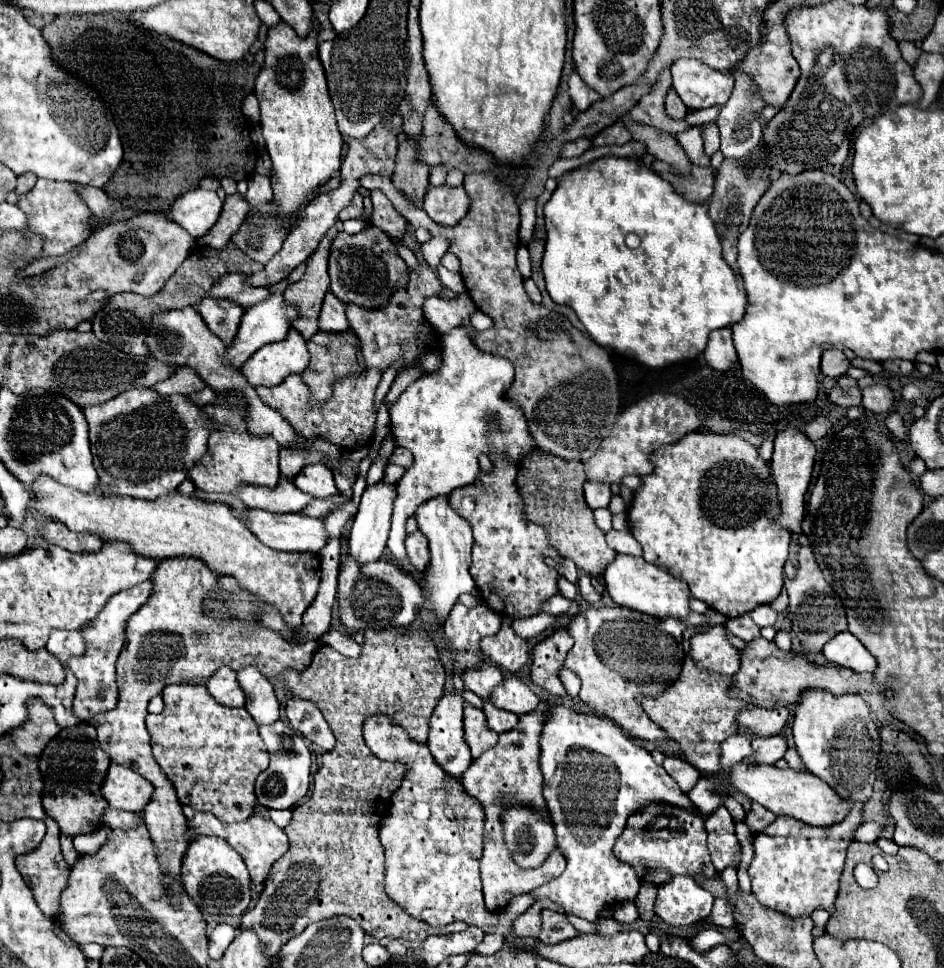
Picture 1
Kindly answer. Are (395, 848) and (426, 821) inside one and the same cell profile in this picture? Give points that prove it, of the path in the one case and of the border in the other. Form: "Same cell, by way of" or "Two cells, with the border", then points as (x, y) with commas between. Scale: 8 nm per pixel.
Same cell, by way of (405, 827)

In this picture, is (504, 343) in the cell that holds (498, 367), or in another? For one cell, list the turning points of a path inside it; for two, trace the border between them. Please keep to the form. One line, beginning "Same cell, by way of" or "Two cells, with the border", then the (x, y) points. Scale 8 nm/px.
Two cells, with the border (472, 332), (472, 342), (480, 350), (508, 358), (509, 363), (514, 365), (515, 378), (511, 388), (508, 390), (507, 397), (522, 409), (524, 416)

